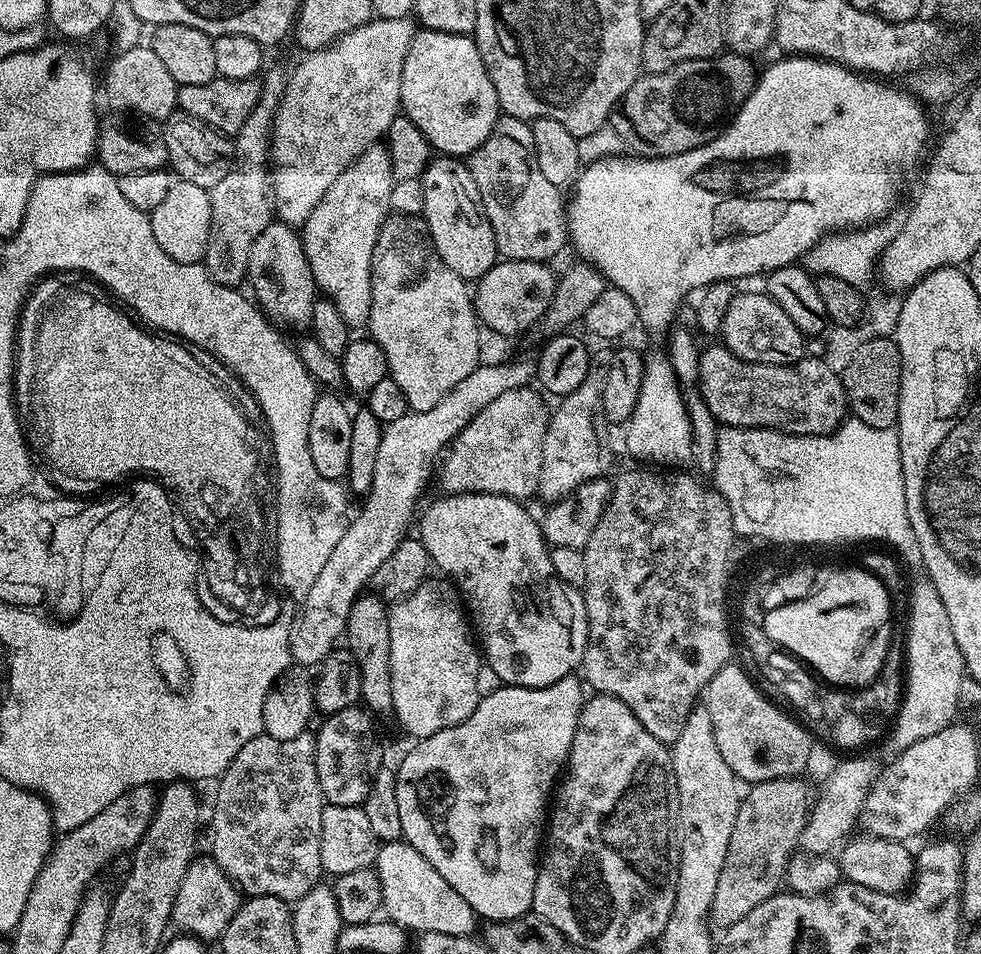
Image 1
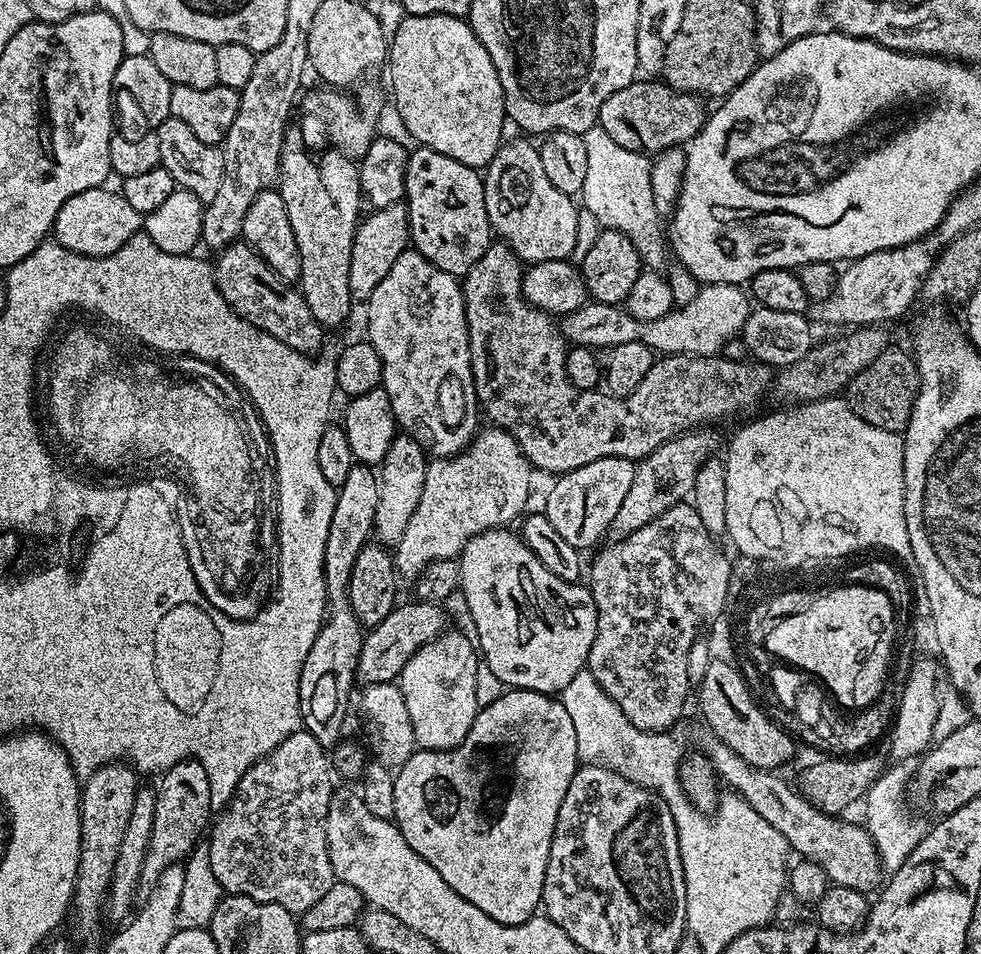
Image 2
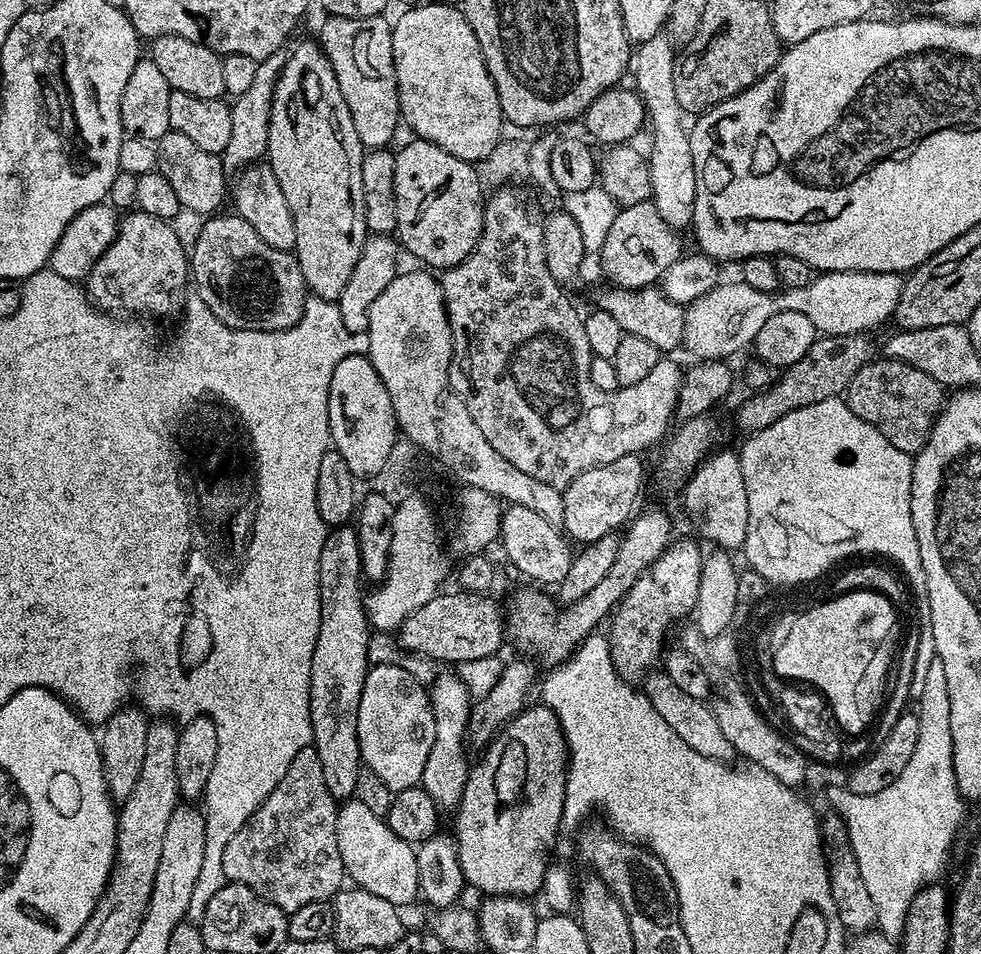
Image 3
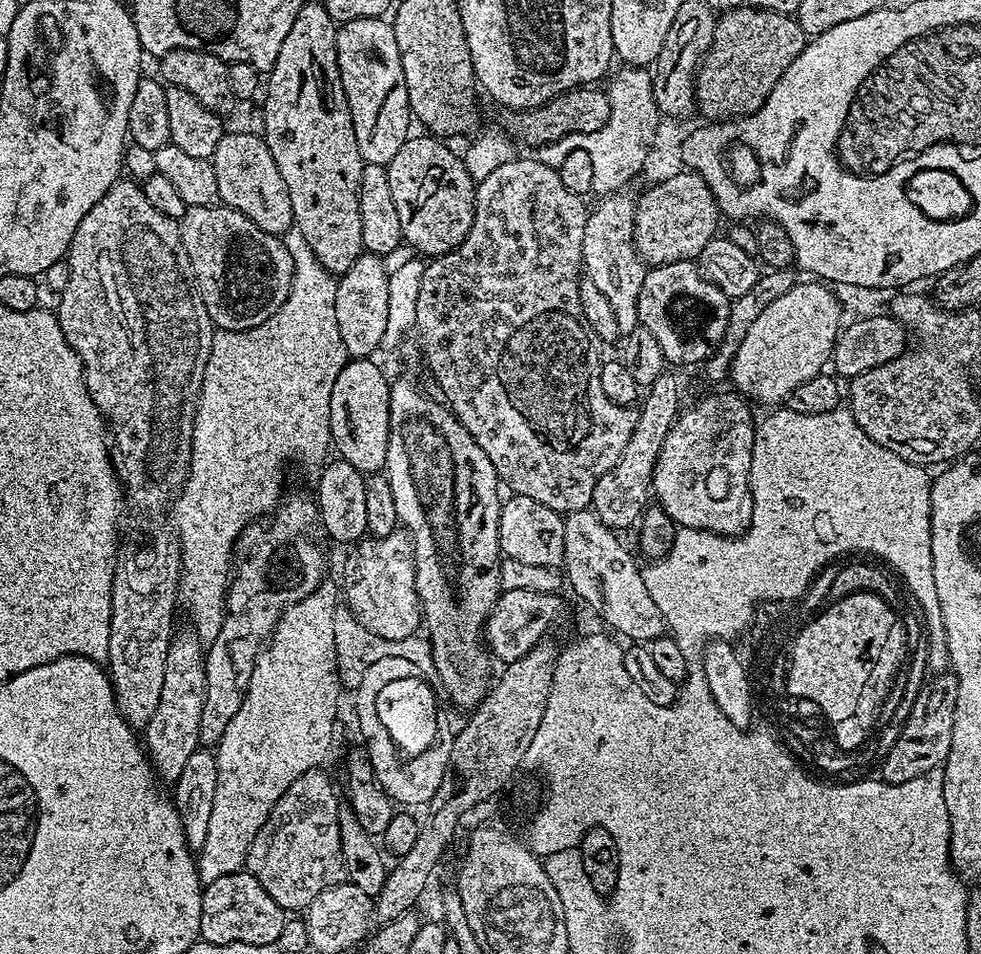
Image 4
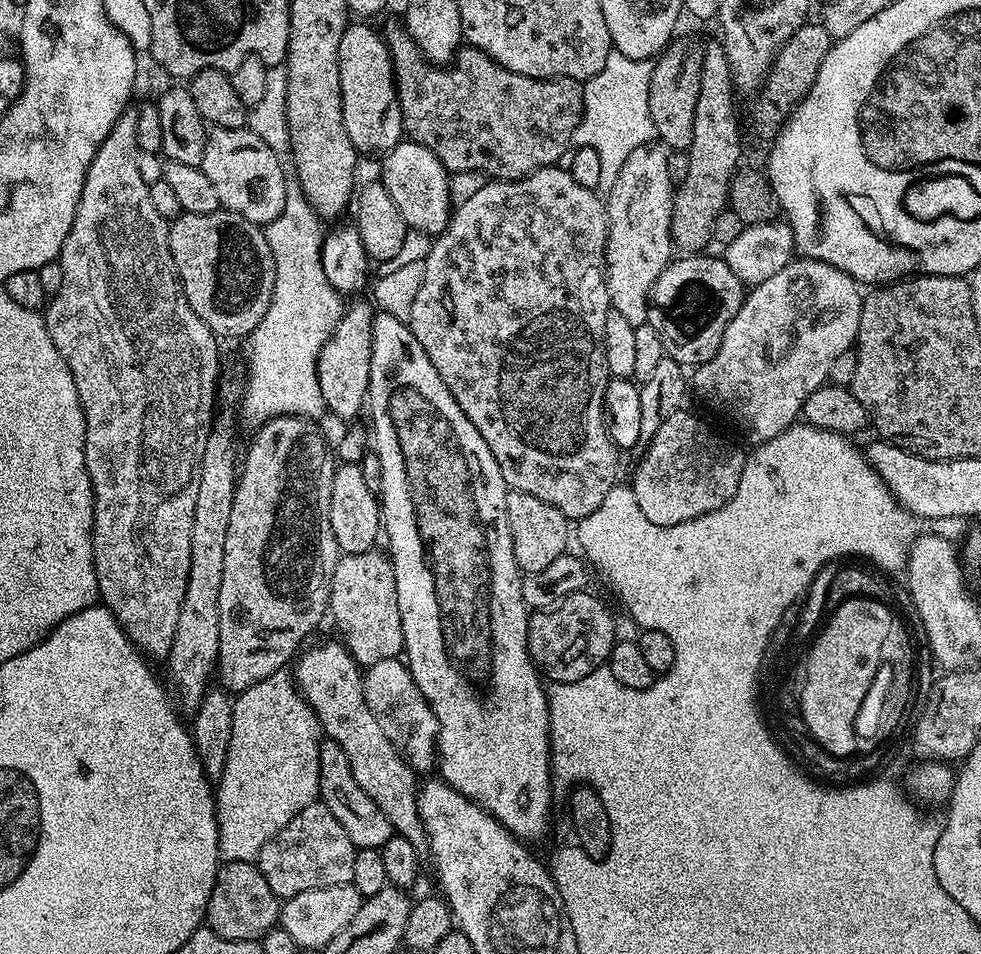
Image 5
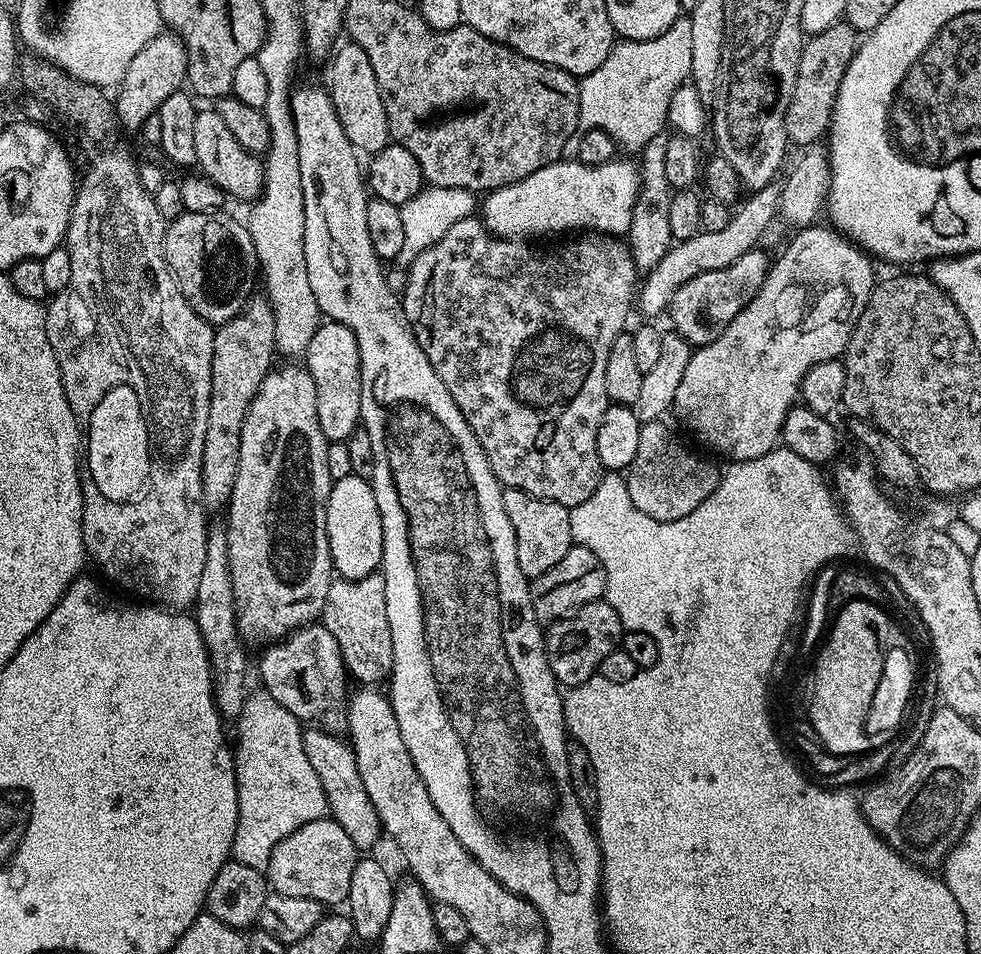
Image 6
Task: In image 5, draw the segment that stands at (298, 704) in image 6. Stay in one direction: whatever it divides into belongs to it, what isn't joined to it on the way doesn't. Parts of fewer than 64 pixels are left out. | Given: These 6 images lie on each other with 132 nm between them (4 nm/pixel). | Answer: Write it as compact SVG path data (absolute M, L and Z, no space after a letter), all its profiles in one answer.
M340 642L320 644L313 652L306 652L294 664L296 690L312 708L323 728L323 735L342 746L350 762L350 770L354 770L354 782L358 782L358 786L374 798L374 806L390 818L393 833L406 838L406 842L414 846L421 865L431 865L432 842L428 839L418 810L418 779L412 773L413 765L405 759L399 747L392 745L387 730L380 725L381 717L370 710L364 693L361 665Z

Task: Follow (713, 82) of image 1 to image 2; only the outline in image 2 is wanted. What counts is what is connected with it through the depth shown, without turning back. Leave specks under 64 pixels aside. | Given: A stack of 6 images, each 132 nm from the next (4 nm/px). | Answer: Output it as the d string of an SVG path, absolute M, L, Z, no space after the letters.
M640 78L602 102L598 125L626 150L655 154L687 145L697 136L706 119L704 104L705 101L693 93L678 92L669 84Z

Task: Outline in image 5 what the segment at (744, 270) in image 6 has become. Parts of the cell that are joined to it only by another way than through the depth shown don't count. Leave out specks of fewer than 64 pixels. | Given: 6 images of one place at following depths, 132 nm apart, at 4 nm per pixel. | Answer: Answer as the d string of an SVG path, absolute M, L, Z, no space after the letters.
M684 254L673 259L658 274L648 299L648 323L658 330L667 359L681 366L699 366L718 354L722 334L726 334L726 326L738 314L746 295L746 285L725 260L708 255Z

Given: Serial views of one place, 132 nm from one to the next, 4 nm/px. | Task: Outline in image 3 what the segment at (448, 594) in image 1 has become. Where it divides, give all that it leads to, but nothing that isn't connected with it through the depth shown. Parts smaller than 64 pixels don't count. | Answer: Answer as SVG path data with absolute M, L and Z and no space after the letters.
M452 674L438 677L432 688L430 684L428 701L434 714L434 746L430 746L430 756L426 758L426 770L422 770L420 784L424 792L430 794L437 809L455 809L460 803L470 767L470 760L464 757L464 744L468 735L468 715L472 712L474 700L459 675Z

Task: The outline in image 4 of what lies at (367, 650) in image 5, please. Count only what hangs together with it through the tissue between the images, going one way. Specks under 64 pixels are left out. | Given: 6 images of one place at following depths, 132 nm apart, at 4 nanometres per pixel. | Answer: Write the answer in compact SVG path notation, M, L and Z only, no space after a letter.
M397 530L377 536L371 542L357 543L349 552L352 553L344 564L342 596L354 618L358 618L370 634L378 634L378 638L397 640L417 635L422 613L416 589L412 537L403 530Z

